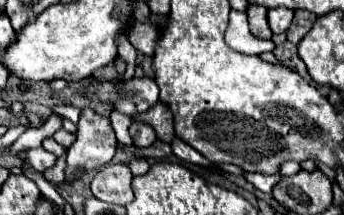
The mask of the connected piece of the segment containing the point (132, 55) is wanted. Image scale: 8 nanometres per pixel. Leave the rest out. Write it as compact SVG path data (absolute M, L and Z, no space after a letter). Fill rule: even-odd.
M122 33L122 35L118 37L118 59L126 63L126 71L123 74L123 79L126 79L126 81L134 77L136 55L138 55L138 51L130 45L130 41L128 41L126 33Z

